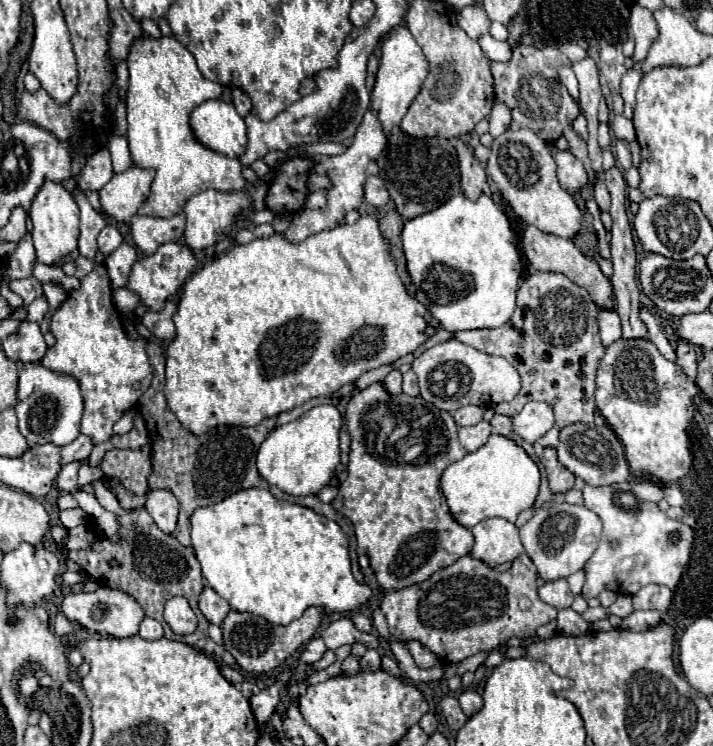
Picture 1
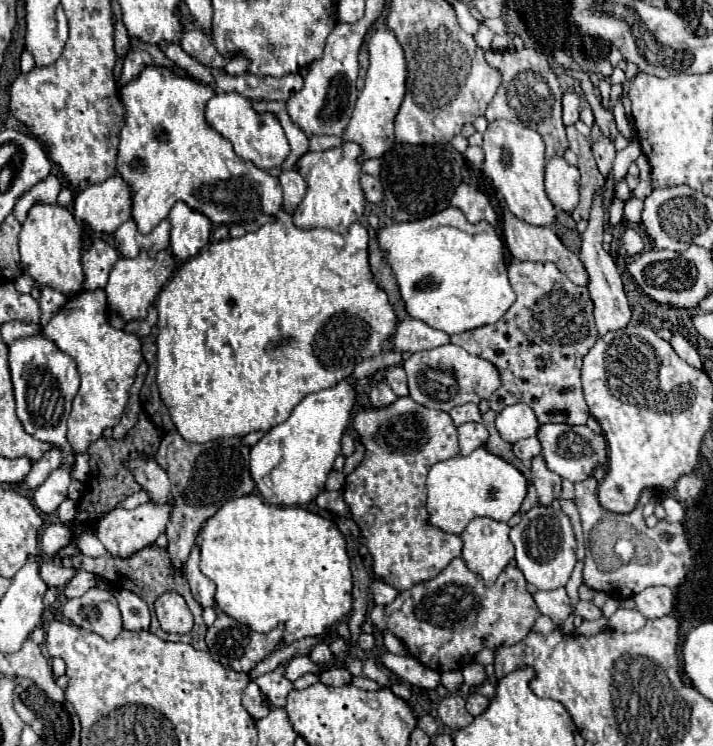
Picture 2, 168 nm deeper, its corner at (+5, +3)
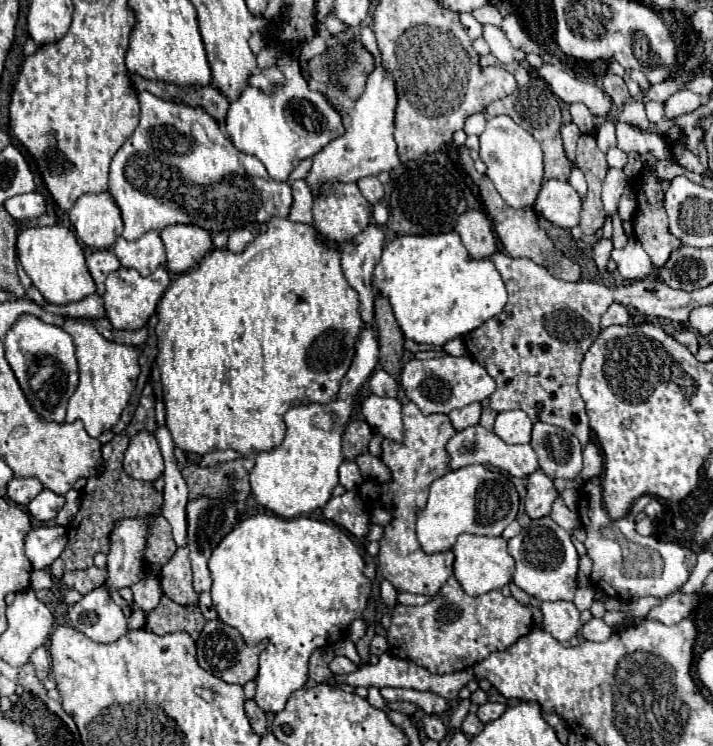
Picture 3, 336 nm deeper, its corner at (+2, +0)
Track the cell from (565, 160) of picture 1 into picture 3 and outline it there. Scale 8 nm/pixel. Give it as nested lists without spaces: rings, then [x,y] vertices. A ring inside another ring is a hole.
[[[546,180],[534,210],[562,228],[574,228],[580,220],[580,194],[568,182]]]

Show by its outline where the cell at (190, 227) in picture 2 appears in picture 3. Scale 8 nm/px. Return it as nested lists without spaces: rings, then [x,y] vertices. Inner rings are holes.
[[[192,224],[166,226],[160,236],[166,246],[168,268],[176,274],[194,268],[202,256],[212,250],[210,232]]]

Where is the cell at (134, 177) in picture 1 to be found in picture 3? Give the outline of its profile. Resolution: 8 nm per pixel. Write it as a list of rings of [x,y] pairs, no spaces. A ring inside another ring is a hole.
[[[110,192],[84,194],[76,200],[68,218],[78,240],[96,250],[110,248],[124,228],[122,214]]]

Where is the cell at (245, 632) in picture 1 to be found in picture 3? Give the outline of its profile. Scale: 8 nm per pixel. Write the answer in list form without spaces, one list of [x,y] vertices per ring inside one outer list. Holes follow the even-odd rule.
[[[212,620],[212,622],[206,622],[206,626],[196,642],[198,664],[202,664],[202,668],[206,668],[208,672],[214,672],[216,676],[220,676],[222,680],[226,680],[230,684],[246,684],[248,680],[256,678],[258,656],[266,648],[266,644],[268,642],[264,640],[258,646],[248,646],[236,628],[224,624],[222,620]]]

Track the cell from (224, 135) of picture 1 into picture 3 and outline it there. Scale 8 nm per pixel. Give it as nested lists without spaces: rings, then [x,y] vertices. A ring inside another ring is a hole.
[[[284,54],[278,58],[276,66],[284,72],[286,84],[282,84],[274,94],[264,94],[246,86],[242,94],[230,102],[224,128],[240,152],[256,156],[274,180],[286,182],[288,174],[300,160],[314,156],[330,140],[342,136],[344,126],[338,112],[326,104],[322,92],[308,90],[308,82],[300,74],[298,60]]]

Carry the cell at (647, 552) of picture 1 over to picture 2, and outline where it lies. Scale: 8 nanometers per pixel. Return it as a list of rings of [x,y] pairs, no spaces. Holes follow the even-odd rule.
[[[591,475],[587,477],[587,481],[579,481],[575,483],[575,505],[581,513],[581,523],[583,523],[583,533],[585,533],[585,569],[583,569],[583,583],[595,591],[603,591],[609,593],[609,597],[623,601],[633,597],[635,593],[641,593],[647,587],[657,587],[657,585],[665,585],[665,587],[677,587],[685,575],[689,573],[689,569],[693,567],[693,555],[691,555],[691,547],[689,541],[683,533],[683,527],[659,521],[653,529],[645,527],[643,521],[643,499],[637,503],[637,507],[627,513],[627,515],[617,515],[611,513],[607,509],[601,507],[601,503],[597,501],[597,479]]]

